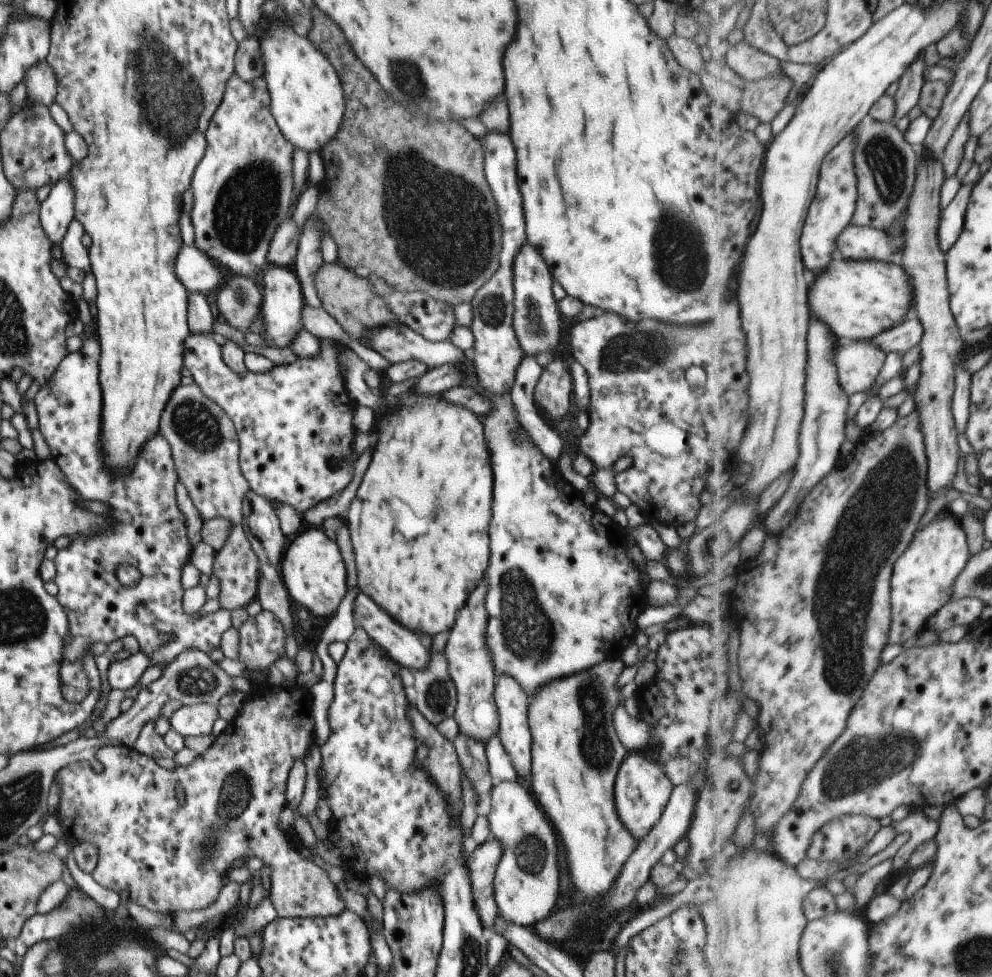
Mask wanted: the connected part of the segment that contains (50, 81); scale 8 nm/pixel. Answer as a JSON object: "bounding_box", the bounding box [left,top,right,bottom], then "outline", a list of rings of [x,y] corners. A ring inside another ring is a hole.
{"bounding_box":[23,61,58,107],"outline":[[[46,61],[30,68],[23,79],[27,98],[30,98],[34,105],[42,104],[48,107],[55,102],[58,92],[58,78],[56,78],[54,70],[46,64]]]}

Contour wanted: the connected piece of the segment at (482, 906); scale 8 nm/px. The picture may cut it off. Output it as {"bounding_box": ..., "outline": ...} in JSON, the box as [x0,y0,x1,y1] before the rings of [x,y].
{"bounding_box":[466,838,502,929],"outline":[[[490,838],[490,841],[486,840],[476,845],[466,862],[472,884],[474,908],[482,920],[484,929],[492,928],[499,914],[494,898],[493,882],[500,858],[502,858],[502,842]]]}

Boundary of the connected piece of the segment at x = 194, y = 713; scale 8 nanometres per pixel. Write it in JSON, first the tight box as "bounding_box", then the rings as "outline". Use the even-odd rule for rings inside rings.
{"bounding_box":[170,703,219,736],"outline":[[[204,703],[182,705],[176,709],[170,718],[170,726],[180,734],[186,736],[206,736],[212,732],[214,722],[219,718],[217,706]]]}

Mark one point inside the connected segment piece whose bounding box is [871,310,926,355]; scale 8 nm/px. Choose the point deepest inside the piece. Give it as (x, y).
(901, 339)

